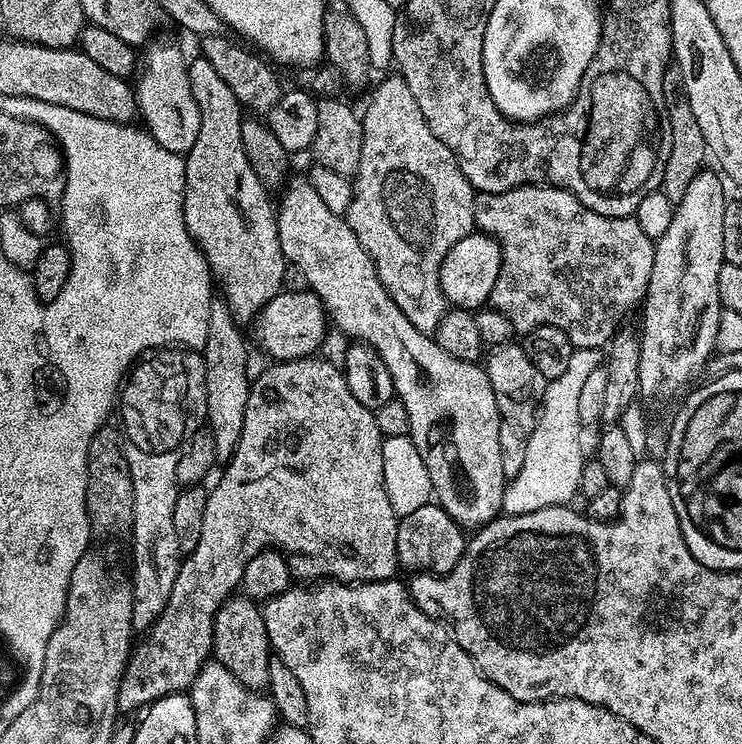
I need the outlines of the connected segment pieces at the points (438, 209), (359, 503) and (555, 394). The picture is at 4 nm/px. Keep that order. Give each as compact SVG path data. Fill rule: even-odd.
M398 74L391 75L373 90L368 109L362 112L362 158L354 177L354 195L346 219L366 254L370 254L376 277L390 298L419 332L427 333L446 311L440 289L442 262L450 246L474 230L474 189L462 174L456 155L434 138L430 126L426 126L426 118L422 118L422 110L418 110L418 102L414 102L404 79Z
M311 355L303 356L302 358L298 358L297 360L282 360L279 362L269 363L269 368L266 369L265 372L257 378L257 380L255 377L255 379L251 381L248 390L248 401L246 402L246 414L244 415L244 421L242 422L242 434L238 438L238 442L236 443L235 448L232 449L232 457L230 457L230 459L228 459L228 461L226 461L226 463L223 465L224 473L221 474L220 481L218 481L217 484L213 486L213 488L210 488L210 491L208 492L206 510L202 514L202 532L198 534L198 546L194 546L194 550L187 553L187 555L183 557L180 569L178 570L178 574L174 578L174 586L170 590L170 598L166 602L166 606L162 610L162 614L158 617L158 619L156 619L155 624L153 624L152 627L148 629L143 639L141 639L145 640L142 641L141 644L139 641L139 643L135 645L134 651L131 653L131 655L129 655L128 663L124 665L124 674L120 677L120 688L116 691L116 707L121 713L128 714L128 711L130 711L131 708L141 707L140 709L143 709L145 706L154 703L155 700L160 700L163 696L184 694L187 693L189 689L191 689L194 678L202 670L202 666L206 663L209 663L210 657L212 656L212 621L217 613L219 613L216 611L218 611L219 608L227 602L228 595L230 595L232 591L237 591L237 589L240 588L240 579L242 578L242 574L244 573L246 562L250 562L250 558L254 558L254 554L263 552L267 548L283 552L287 559L291 575L295 577L295 579L297 576L297 578L300 579L297 581L300 582L332 581L342 584L379 584L381 580L390 580L397 575L396 572L398 572L398 561L396 559L396 525L398 523L398 519L393 510L390 508L390 500L388 499L386 494L386 486L384 485L383 480L383 470L385 466L383 464L383 450L381 448L382 437L380 435L380 431L378 430L378 426L376 425L376 417L374 415L373 409L362 406L362 402L358 402L358 398L354 398L354 394L350 394L350 386L346 386L346 378L344 377L344 373L339 367L337 367L337 365L335 368L335 366L332 365L331 362L328 360L316 359L317 357L315 355Z
M591 348L575 349L566 374L547 381L542 407L538 412L538 423L527 437L529 440L524 448L522 470L511 477L504 490L502 508L505 513L521 516L523 512L568 506L573 503L572 499L577 499L580 490L578 461L581 456L580 448L576 445L576 403L578 390L582 390L582 382L586 382L586 374L597 367L596 356L597 353Z

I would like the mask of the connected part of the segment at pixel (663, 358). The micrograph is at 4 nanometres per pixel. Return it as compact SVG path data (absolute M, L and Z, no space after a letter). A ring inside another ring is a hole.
M708 170L697 174L694 182L686 186L686 194L675 201L666 234L655 241L654 266L642 305L644 333L641 331L638 336L640 361L636 369L641 397L648 395L656 400L679 397L689 387L692 375L699 373L717 351L716 335L722 311L718 280L720 268L725 265L722 214L726 195L721 177L716 176L711 176Z

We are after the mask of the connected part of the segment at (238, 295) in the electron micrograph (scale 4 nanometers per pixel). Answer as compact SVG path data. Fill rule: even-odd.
M189 59L187 65L190 94L194 94L194 102L198 102L200 125L194 146L184 156L184 221L193 242L208 263L208 271L212 273L228 309L237 321L251 321L264 309L266 302L282 291L284 284L286 261L277 240L274 204L268 201L269 193L264 183L258 174L254 174L246 150L242 150L242 109L230 86L218 78L218 70L214 70L208 60Z

